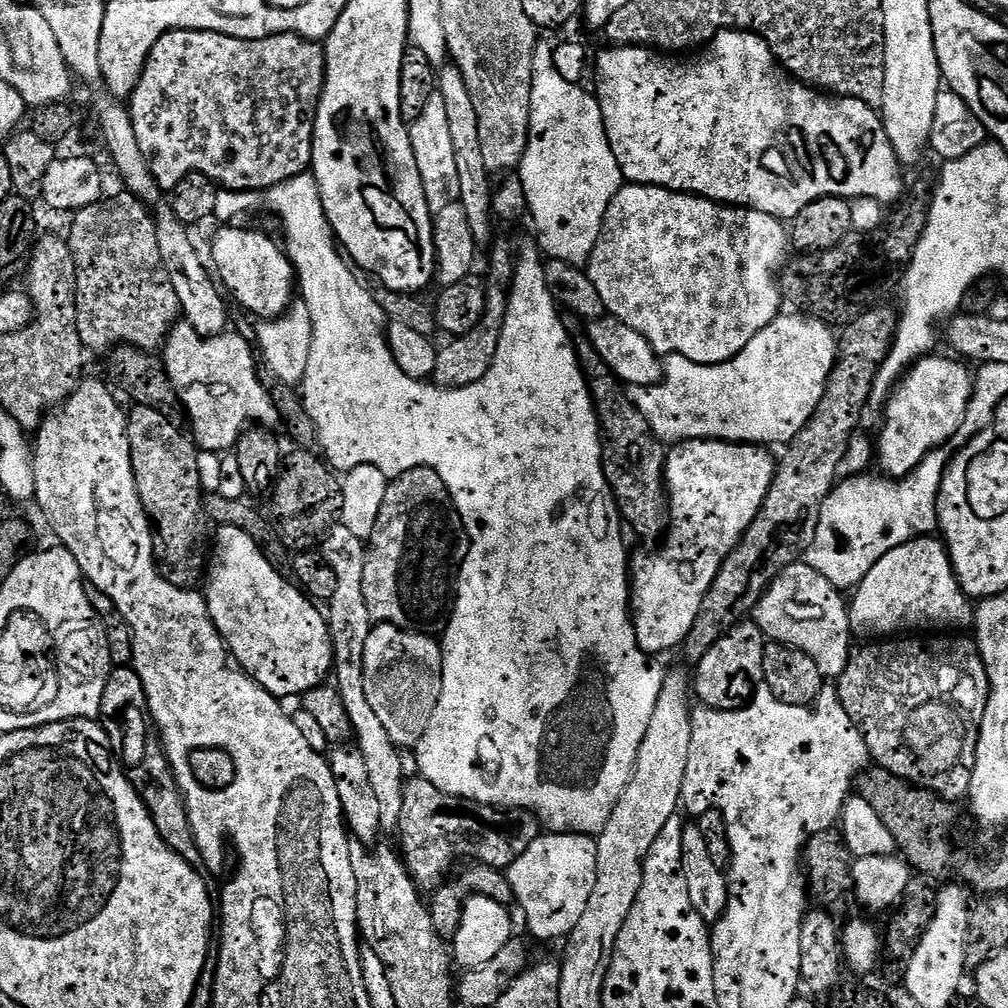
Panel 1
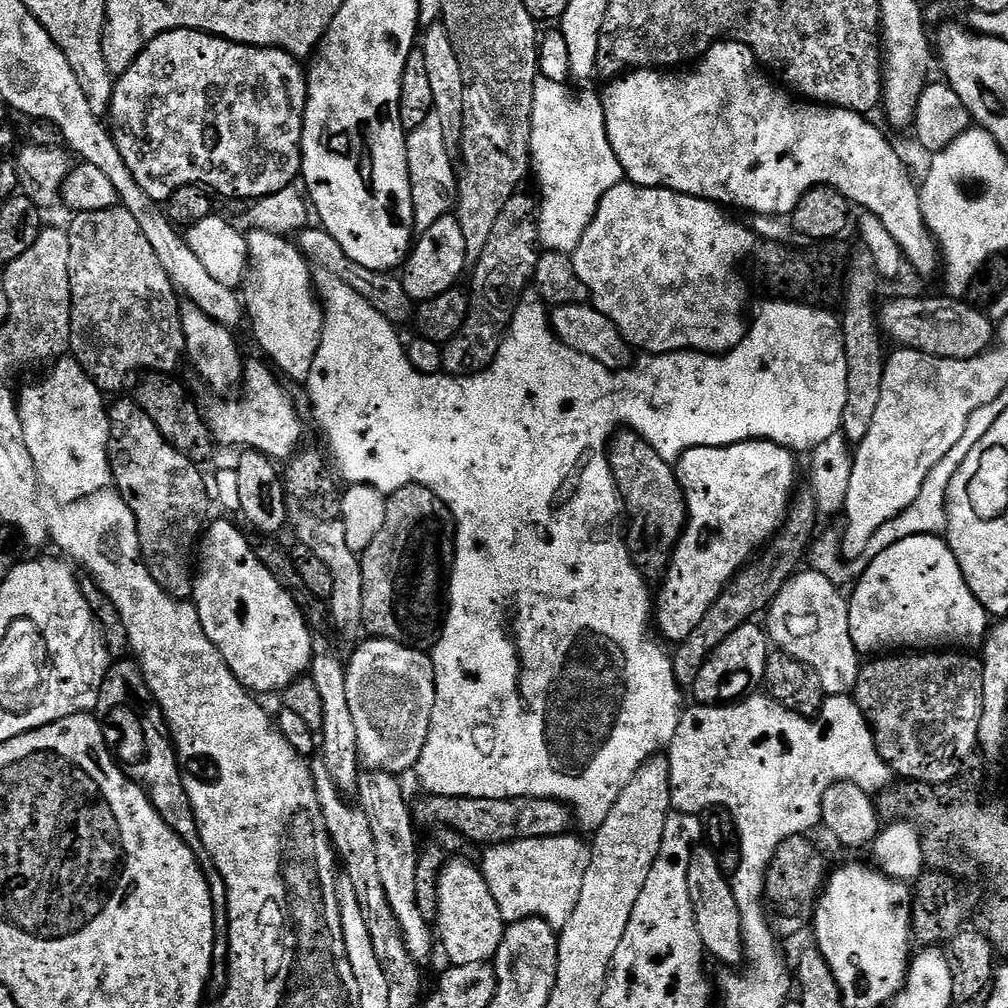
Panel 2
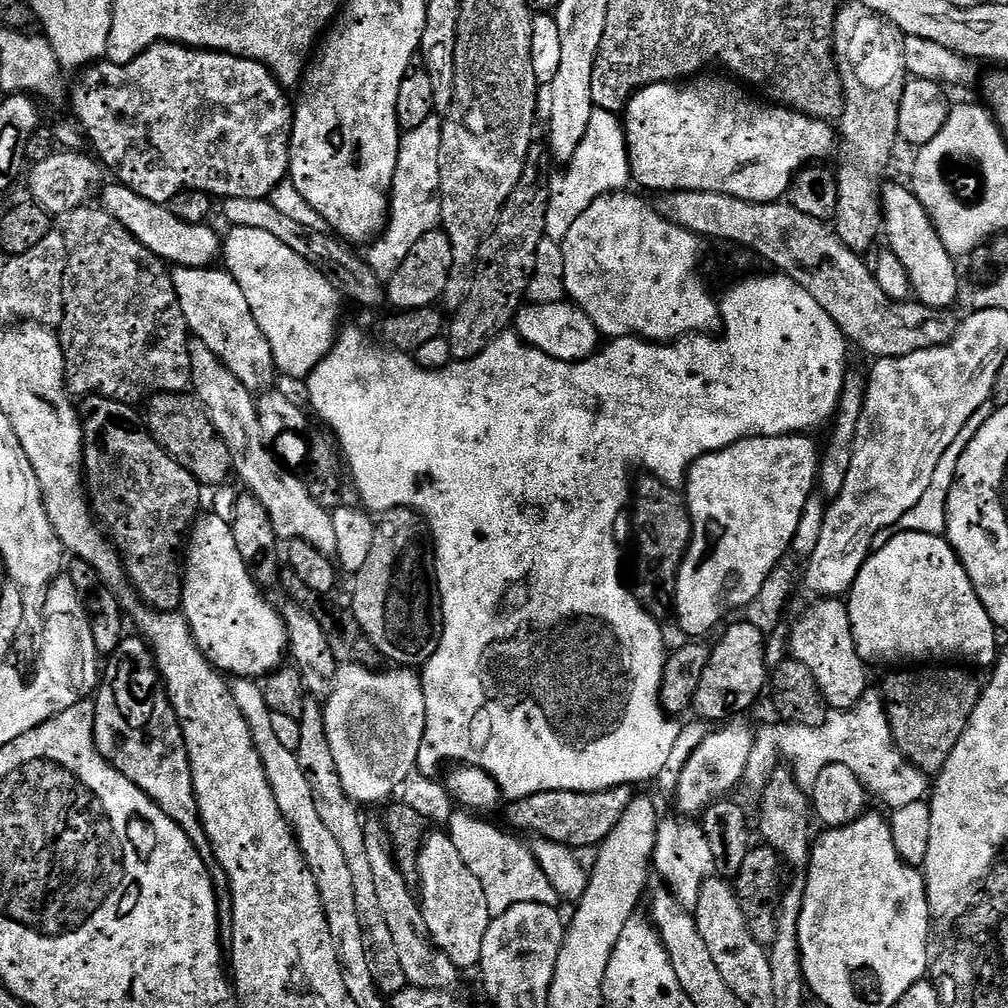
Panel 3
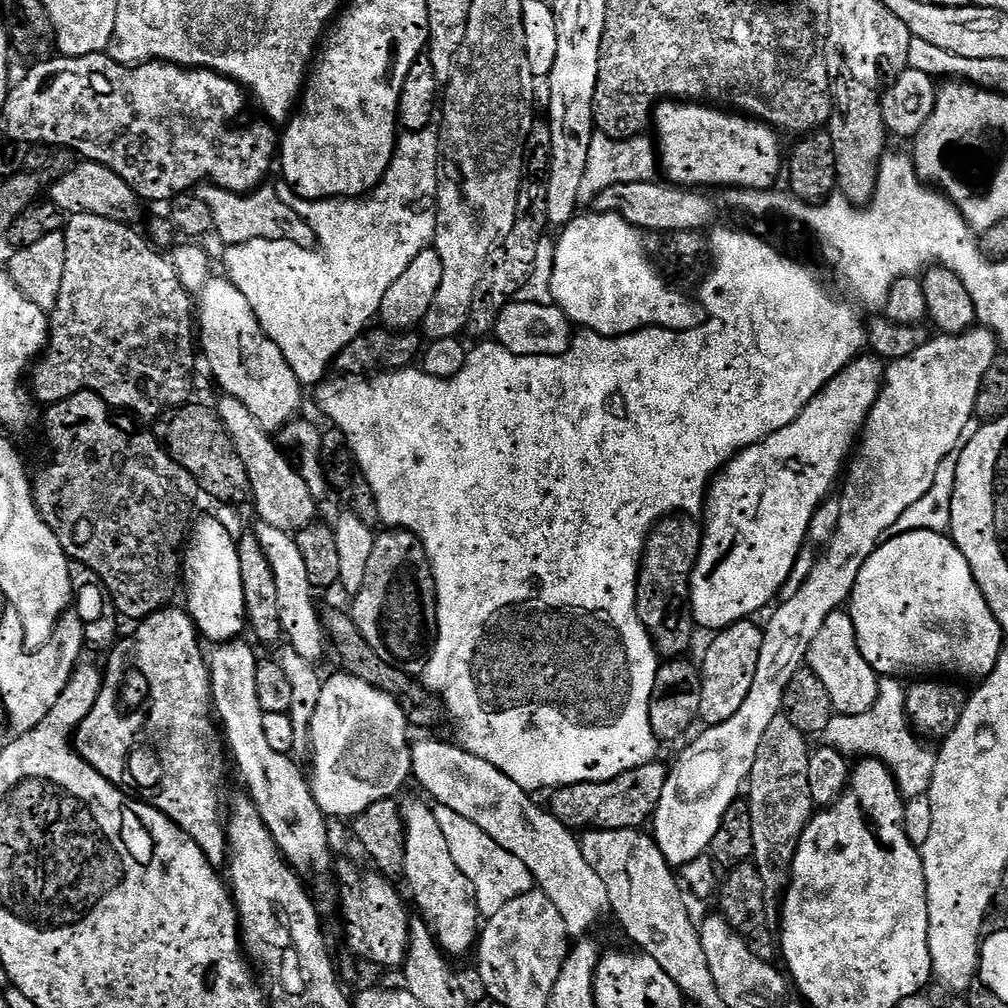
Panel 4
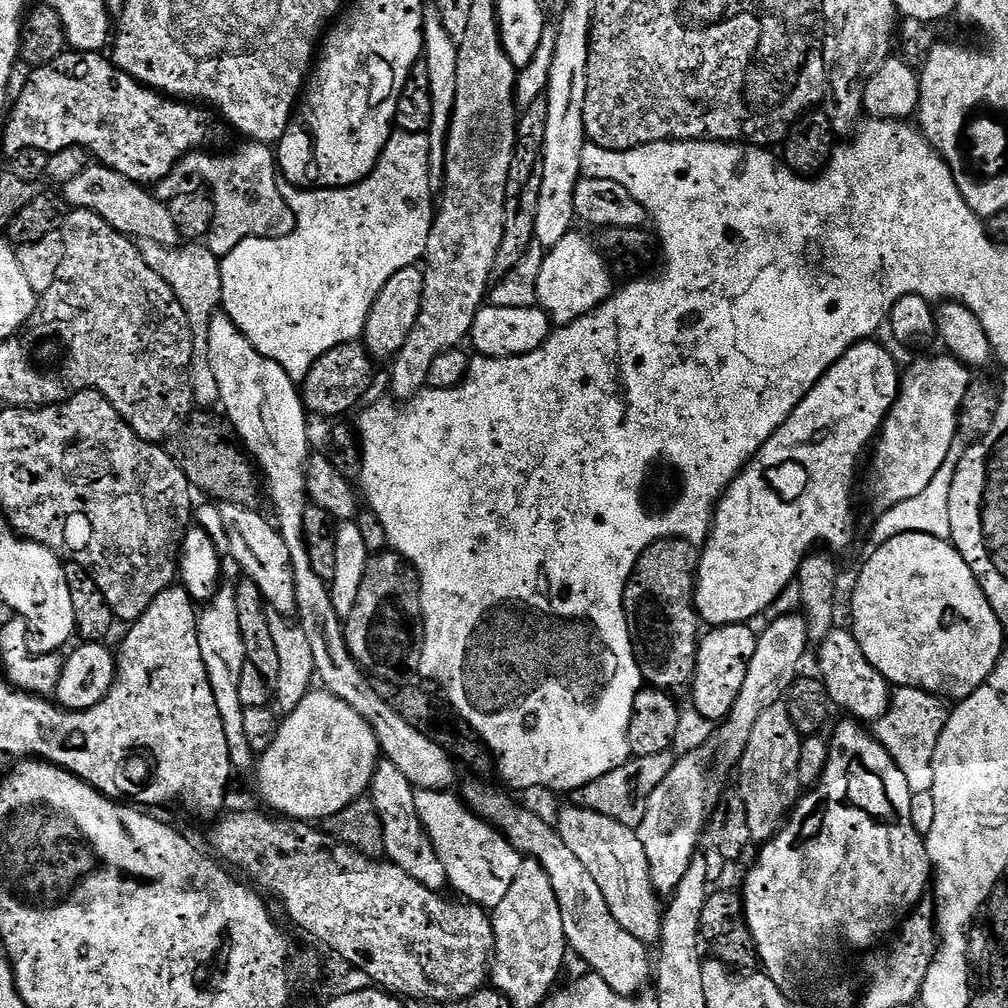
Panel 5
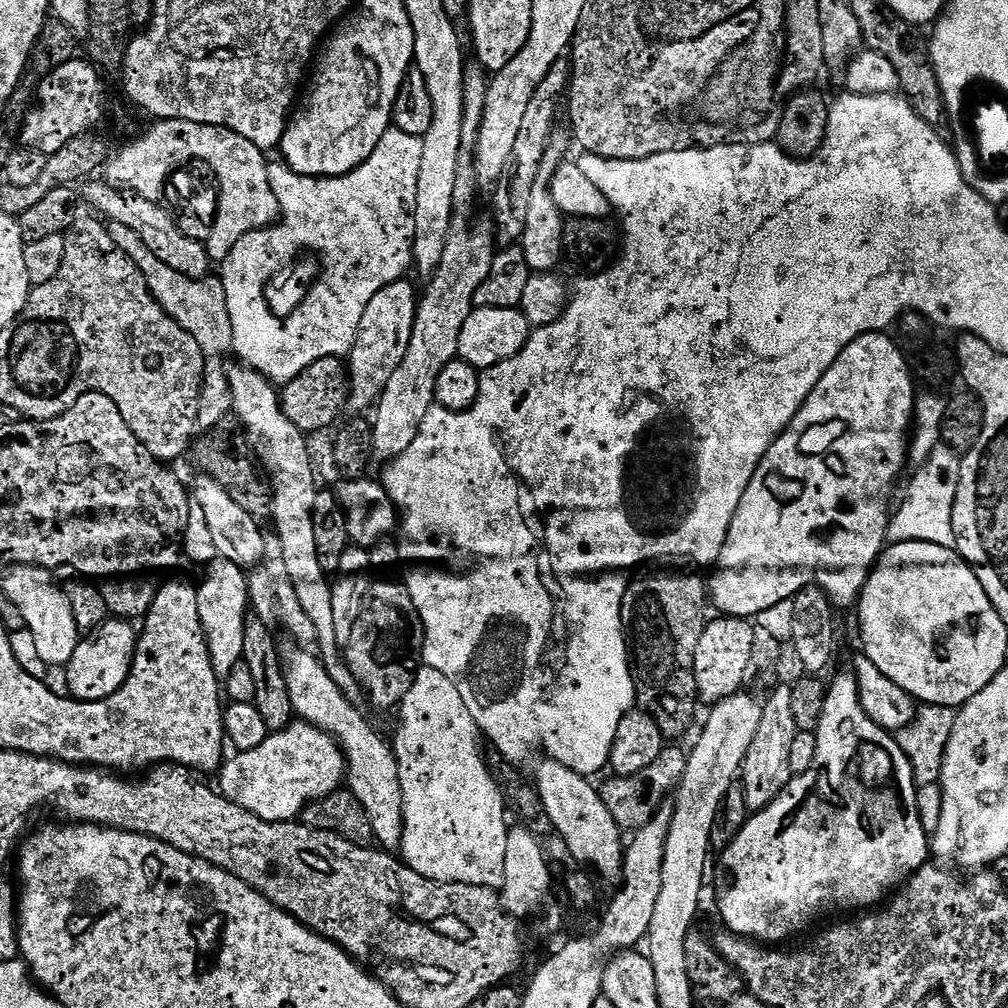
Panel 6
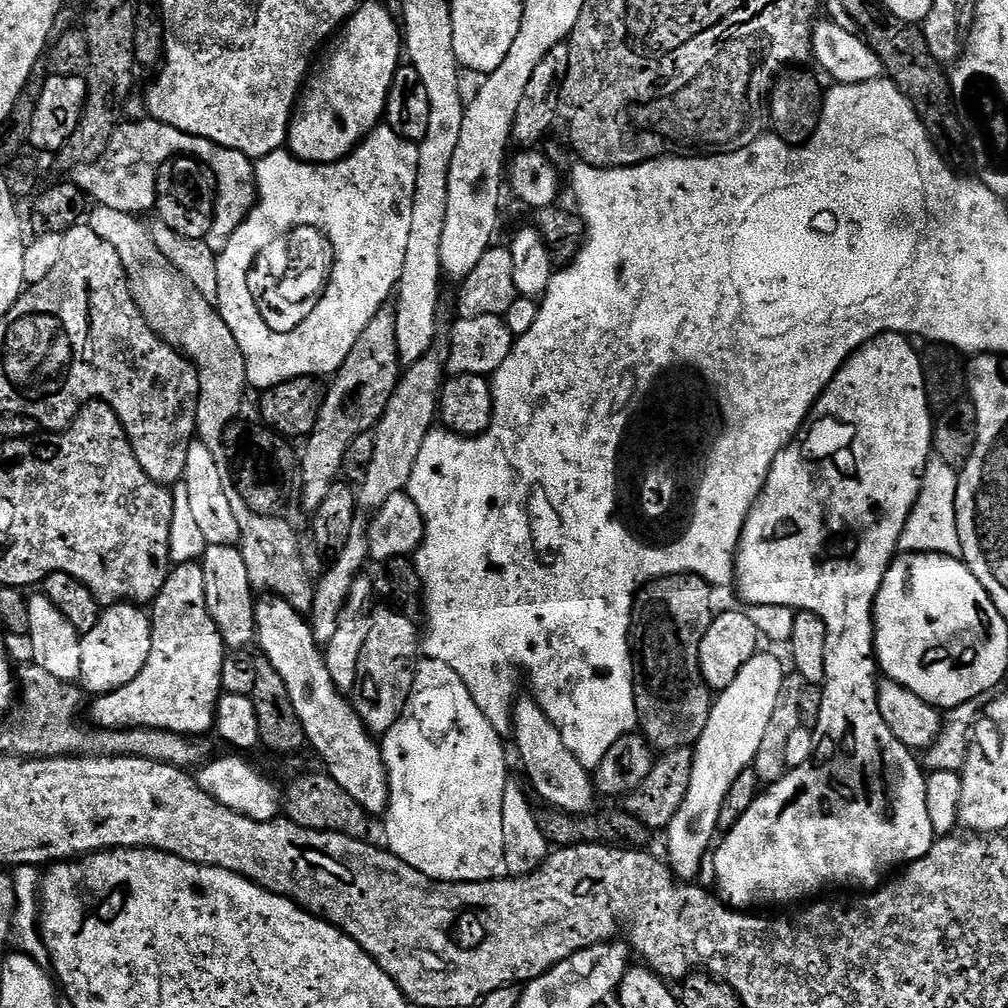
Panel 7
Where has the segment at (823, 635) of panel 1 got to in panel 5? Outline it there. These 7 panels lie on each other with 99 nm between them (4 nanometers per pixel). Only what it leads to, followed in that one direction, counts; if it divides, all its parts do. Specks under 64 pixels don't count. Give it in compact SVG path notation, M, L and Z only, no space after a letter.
M837 626L832 633L818 646L820 652L819 679L824 681L828 698L837 709L860 722L875 722L881 720L888 712L892 702L892 692L887 680L862 654L862 646L858 646L856 635L847 627Z

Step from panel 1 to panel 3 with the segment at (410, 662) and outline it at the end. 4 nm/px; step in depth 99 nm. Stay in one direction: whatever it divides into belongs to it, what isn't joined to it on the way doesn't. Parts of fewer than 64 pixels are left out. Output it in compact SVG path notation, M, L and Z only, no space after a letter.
M342 664L336 669L332 691L323 701L326 738L338 772L340 785L357 805L387 801L394 786L411 772L417 771L418 750L424 745L426 698L421 677L403 666L389 667L389 672L364 668L361 664Z

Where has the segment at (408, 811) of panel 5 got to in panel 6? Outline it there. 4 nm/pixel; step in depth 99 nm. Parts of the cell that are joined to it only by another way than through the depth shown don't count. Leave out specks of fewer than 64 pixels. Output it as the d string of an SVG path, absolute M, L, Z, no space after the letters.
M292 646L282 656L285 673L288 677L292 711L305 724L313 724L327 732L344 752L346 784L354 798L360 800L366 810L370 826L373 828L375 843L384 850L400 847L404 815L402 814L402 786L398 782L398 762L393 745L388 744L368 725L361 709L352 704L334 684L334 679L324 668L319 655Z

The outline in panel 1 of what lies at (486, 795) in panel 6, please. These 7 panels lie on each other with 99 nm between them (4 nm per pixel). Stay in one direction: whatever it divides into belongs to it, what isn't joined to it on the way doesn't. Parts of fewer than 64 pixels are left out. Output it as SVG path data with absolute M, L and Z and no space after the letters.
M574 832L541 834L534 842L530 842L530 850L523 852L506 870L515 903L517 905L520 903L529 930L540 940L560 941L563 941L574 930L574 926L578 926L578 918L582 918L586 910L586 902L590 902L590 894L594 894L597 874L596 840Z

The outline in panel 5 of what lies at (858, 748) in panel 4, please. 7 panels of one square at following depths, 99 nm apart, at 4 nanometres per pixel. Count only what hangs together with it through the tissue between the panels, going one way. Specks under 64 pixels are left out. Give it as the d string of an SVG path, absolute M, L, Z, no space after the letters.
M897 687L892 692L887 714L875 721L874 735L877 742L888 751L890 758L894 758L898 770L906 774L906 786L910 786L912 794L926 794L934 786L934 750L938 746L938 738L942 738L949 713L944 704L941 697L933 696L921 687Z

